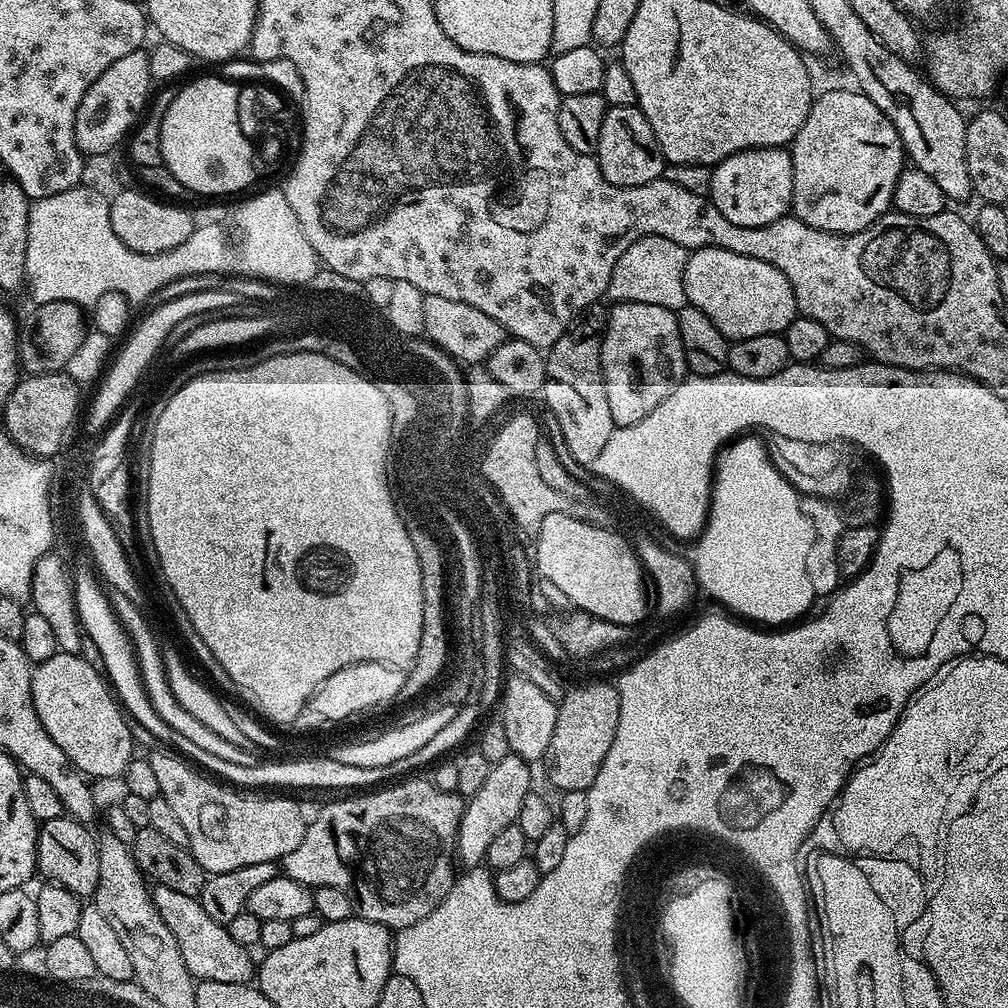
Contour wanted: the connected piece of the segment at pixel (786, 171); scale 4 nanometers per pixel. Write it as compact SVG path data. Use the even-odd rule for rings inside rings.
M787 147L747 148L712 168L710 199L734 226L757 228L789 215L793 186L792 153Z

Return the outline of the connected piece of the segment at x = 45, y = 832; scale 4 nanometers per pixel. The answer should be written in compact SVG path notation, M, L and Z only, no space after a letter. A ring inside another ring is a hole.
M65 814L43 821L36 833L36 866L39 875L44 875L45 881L61 884L63 888L81 898L95 897L98 882L100 849L97 837L92 837L88 831L85 825Z

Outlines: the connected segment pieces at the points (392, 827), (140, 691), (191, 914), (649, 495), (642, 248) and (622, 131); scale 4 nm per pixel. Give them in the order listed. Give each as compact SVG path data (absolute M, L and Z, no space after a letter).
M404 778L391 786L367 794L352 794L349 800L336 800L326 805L313 820L311 817L298 850L290 850L290 854L284 856L283 875L294 878L294 882L307 884L313 890L322 886L342 890L342 894L350 898L359 919L378 922L389 930L422 922L422 918L446 898L454 883L452 867L458 864L456 839L466 800L457 791L442 790L431 779L412 779L416 778Z
M79 571L75 573L76 612L79 616L83 635L89 641L92 639L91 647L101 655L101 660L105 663L103 675L106 677L121 709L129 717L140 722L165 749L171 750L197 769L203 770L229 785L239 785L239 780L244 780L250 775L249 768L234 762L222 762L222 758L214 758L214 754L206 754L206 750L192 745L186 738L182 738L182 734L170 730L170 726L166 726L166 722L162 722L162 718L158 718L158 714L154 714L154 706L150 706L146 690L142 686L142 678L136 665L136 653L132 650L132 643L128 640L123 626L118 622L116 612L112 609L111 599L107 595L104 597L103 590L96 585L96 582L98 583L97 577L92 572L91 574L88 572L79 573Z
M155 885L151 889L152 901L166 926L170 926L170 934L174 934L174 942L178 942L178 950L182 950L182 958L186 962L186 970L197 980L210 982L230 982L231 984L252 984L254 980L254 960L252 952L243 948L234 938L230 938L225 925L214 922L206 910L202 910L199 899L195 896L178 894L178 890L170 890L170 886Z
M779 372L774 374L773 377L776 384L763 384L760 380L735 374L721 374L719 376L689 375L679 381L675 390L665 400L658 402L658 406L654 406L654 410L650 410L650 414L646 414L646 418L642 418L642 422L634 422L630 426L622 426L621 428L616 427L610 434L610 442L606 442L606 447L602 449L602 454L598 454L598 458L590 465L591 471L601 476L603 480L608 481L619 491L621 488L626 495L633 496L642 507L649 508L674 535L699 537L705 529L705 521L709 516L709 512L704 509L704 492L712 492L713 489L708 485L708 460L712 460L712 448L716 448L716 444L720 444L720 440L724 440L724 436L728 436L728 432L736 432L736 428L740 428L740 424L773 424L780 427L780 432L798 434L799 436L805 436L807 440L816 440L816 424L800 424L800 408L792 408L792 376L783 376Z
M647 236L634 242L618 258L608 283L607 299L612 302L646 302L650 306L662 306L679 310L688 304L684 293L684 271L690 255L689 249L678 246L661 236Z
M635 106L609 107L602 118L595 158L606 182L623 188L646 186L646 182L659 180L666 167L658 138L654 138L654 130L650 130L650 122L646 122L646 114Z

